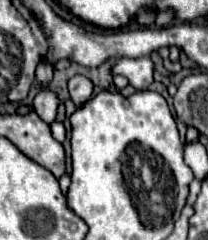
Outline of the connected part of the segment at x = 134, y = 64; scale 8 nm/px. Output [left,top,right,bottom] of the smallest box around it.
[112,58,154,90]

